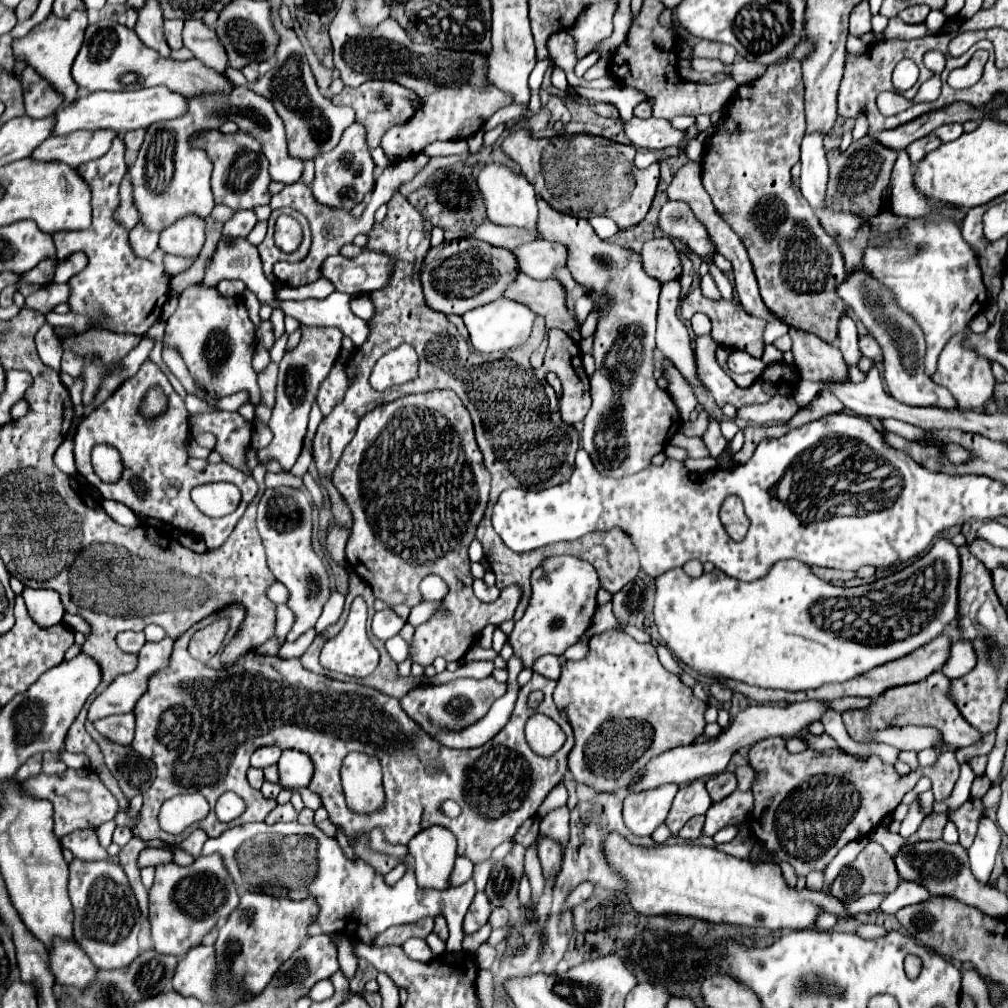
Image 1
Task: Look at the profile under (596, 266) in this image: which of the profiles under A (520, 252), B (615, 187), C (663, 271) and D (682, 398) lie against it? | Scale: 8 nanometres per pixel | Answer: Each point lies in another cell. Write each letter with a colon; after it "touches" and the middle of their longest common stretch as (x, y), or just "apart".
A: touches (558, 245)
B: touches (561, 212)
C: touches (648, 271)
D: touches (675, 405)

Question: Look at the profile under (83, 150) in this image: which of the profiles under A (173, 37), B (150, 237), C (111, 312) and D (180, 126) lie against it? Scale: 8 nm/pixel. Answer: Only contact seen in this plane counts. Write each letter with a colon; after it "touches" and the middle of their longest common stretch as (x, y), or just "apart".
A: apart
B: apart
C: touches (101, 157)
D: apart

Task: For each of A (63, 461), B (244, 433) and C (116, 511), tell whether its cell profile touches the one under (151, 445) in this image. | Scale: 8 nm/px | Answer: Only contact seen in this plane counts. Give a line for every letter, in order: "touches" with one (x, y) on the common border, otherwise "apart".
A: touches (74, 457)
B: touches (235, 469)
C: touches (121, 502)

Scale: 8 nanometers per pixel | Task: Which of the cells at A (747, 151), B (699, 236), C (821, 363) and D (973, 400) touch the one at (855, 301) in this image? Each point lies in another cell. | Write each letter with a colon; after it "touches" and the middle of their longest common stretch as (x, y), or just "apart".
A: touches (837, 291)
B: apart
C: apart
D: touches (947, 390)

